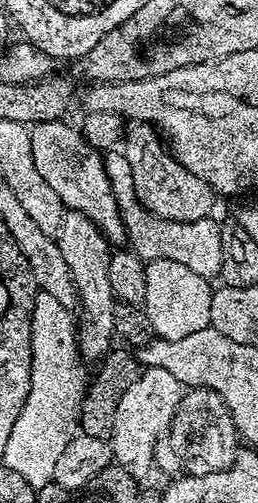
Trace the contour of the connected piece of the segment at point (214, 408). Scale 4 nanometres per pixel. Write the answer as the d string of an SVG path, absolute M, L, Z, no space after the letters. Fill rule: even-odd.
M192 388L178 404L172 428L166 442L172 445L172 454L188 474L209 474L229 470L242 453L242 434L232 418L229 406L213 390Z

